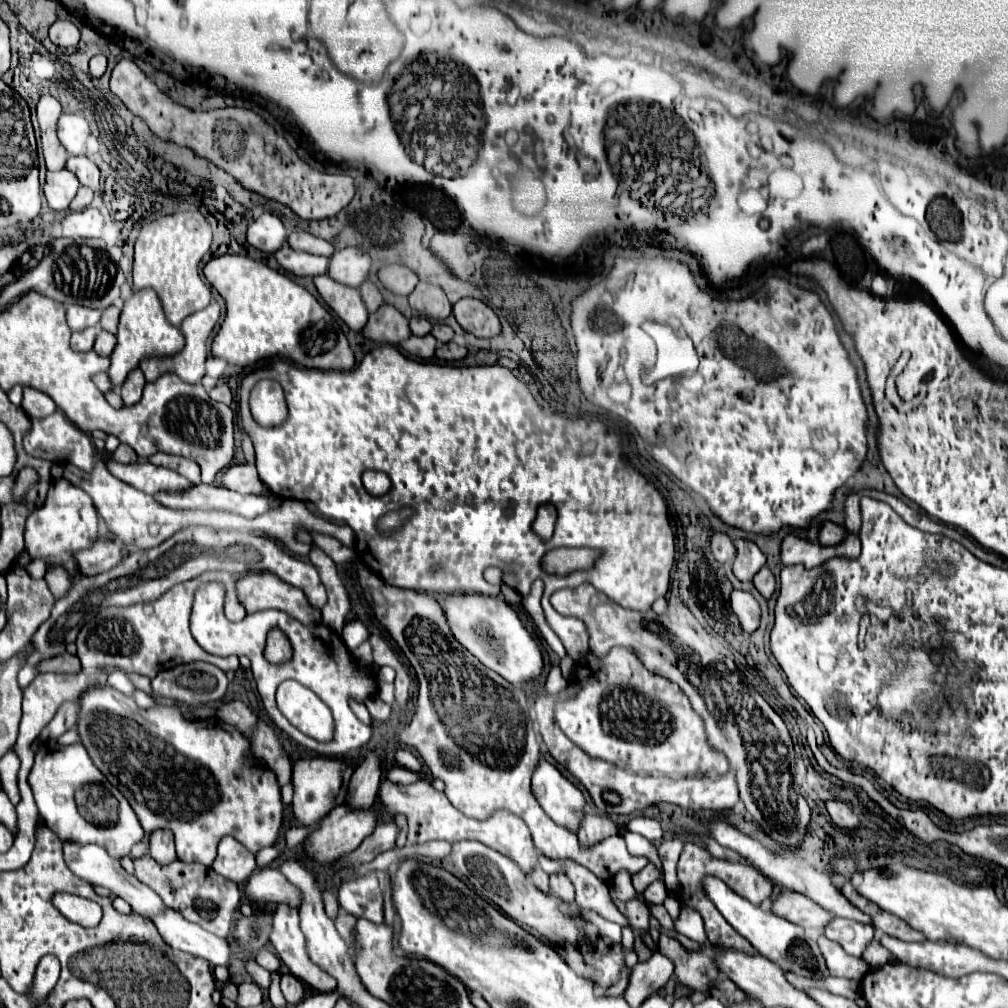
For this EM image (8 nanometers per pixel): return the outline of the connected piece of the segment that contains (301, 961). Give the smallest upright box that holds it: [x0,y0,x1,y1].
[270,904,336,992]

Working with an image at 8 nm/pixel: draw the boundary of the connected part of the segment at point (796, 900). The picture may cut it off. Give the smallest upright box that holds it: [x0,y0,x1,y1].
[772,892,832,930]

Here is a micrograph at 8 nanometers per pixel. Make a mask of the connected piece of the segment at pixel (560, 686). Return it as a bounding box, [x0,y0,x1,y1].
[546,668,568,694]

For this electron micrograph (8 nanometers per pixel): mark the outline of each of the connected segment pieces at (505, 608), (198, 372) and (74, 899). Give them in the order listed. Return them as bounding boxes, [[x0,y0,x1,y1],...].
[[440,596,544,686],[140,302,220,384],[52,892,102,926]]

